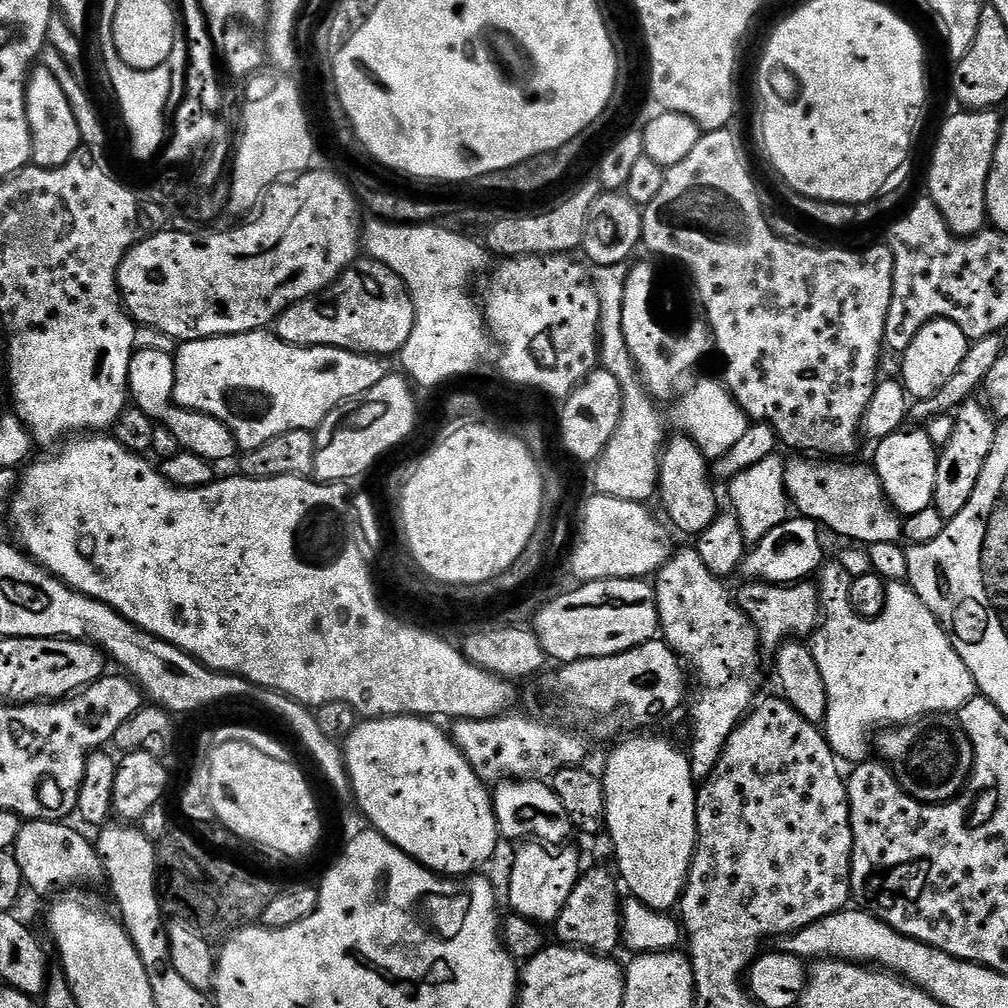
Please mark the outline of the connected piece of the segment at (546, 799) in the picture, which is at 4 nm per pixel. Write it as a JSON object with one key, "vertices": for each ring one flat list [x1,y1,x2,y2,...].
{"vertices":[[504,778,492,792,492,809,496,812,496,825,505,841,539,842,545,846,564,846,574,836,570,814,562,807,551,783,540,778]]}

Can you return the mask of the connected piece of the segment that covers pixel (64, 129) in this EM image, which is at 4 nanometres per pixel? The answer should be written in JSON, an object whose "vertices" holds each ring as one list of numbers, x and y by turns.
{"vertices":[[43,66,33,67,26,81,26,118,30,122,32,135,31,163,37,168,57,168,66,166,77,159,79,148,82,148,78,122,74,118,74,110,70,110,70,102,66,98,66,90,58,86,58,78,50,74]]}

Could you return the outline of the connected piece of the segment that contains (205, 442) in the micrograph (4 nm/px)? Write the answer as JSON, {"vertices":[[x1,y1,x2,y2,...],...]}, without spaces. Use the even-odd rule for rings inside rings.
{"vertices":[[133,371,128,377,128,395,135,407,146,410,150,418,156,421,157,425,164,427,180,443,181,449,186,452,198,454,198,458,206,458,213,462,228,460,232,455,237,455,236,439,230,430,218,418,210,418,210,414,195,412,189,408,181,408,172,399,174,390,175,375,168,372,139,372]]}

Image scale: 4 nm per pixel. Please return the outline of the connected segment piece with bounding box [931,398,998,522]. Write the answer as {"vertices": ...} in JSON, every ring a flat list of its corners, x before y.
{"vertices":[[979,399,965,400,954,415,954,432,950,434,950,442,939,449,937,473,934,481,934,494,931,507,942,514,945,522,953,520,970,502,970,494,974,494,974,486,978,486,978,478,982,478,982,466,994,446,997,421,991,411]]}

